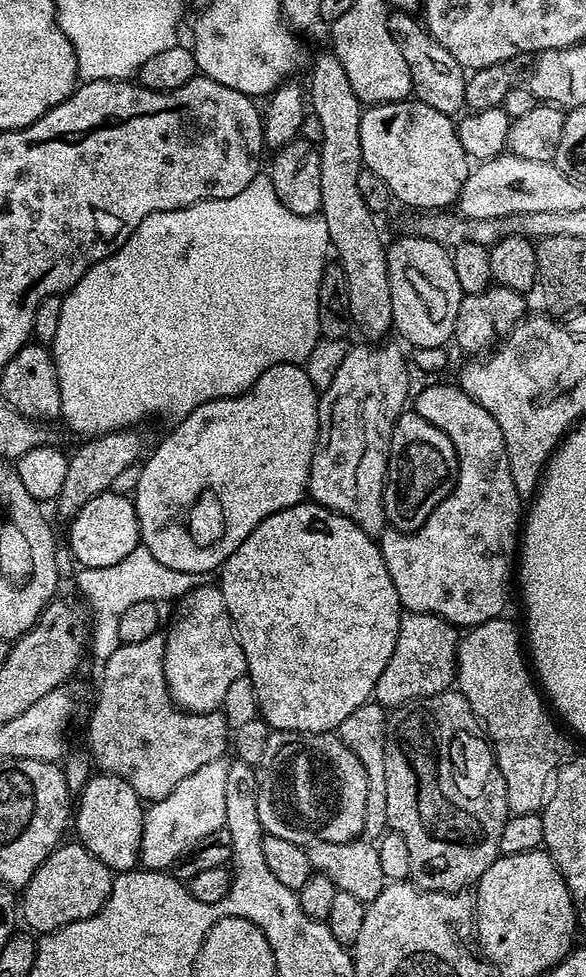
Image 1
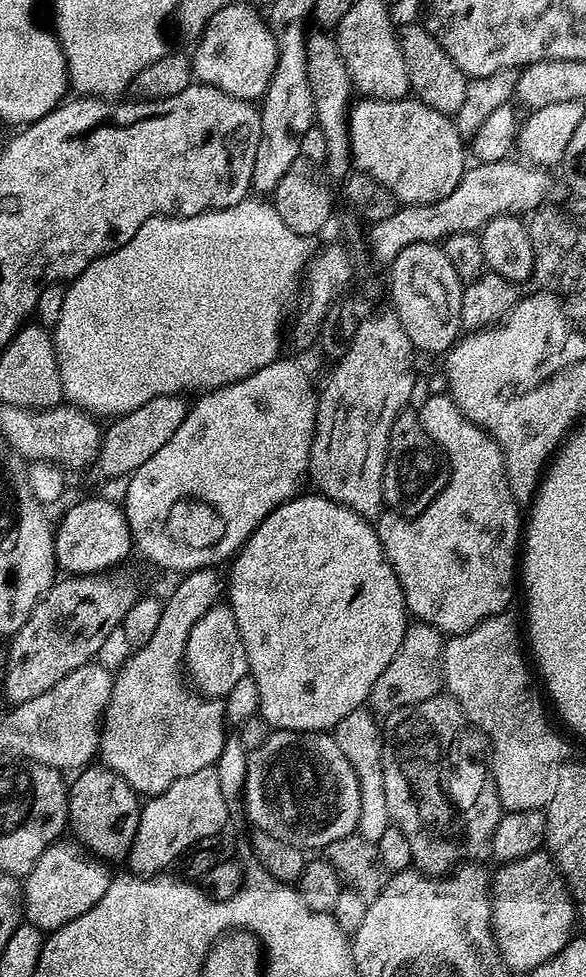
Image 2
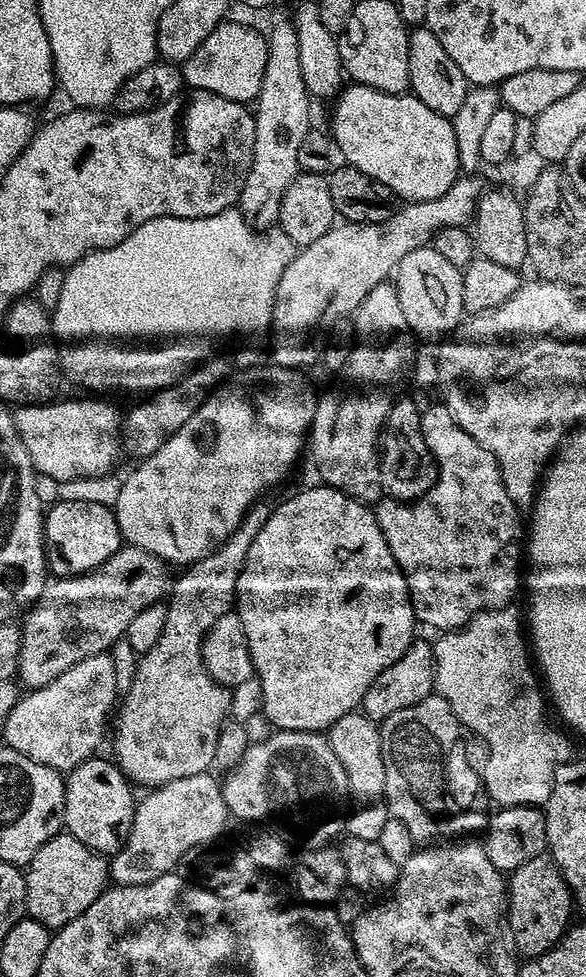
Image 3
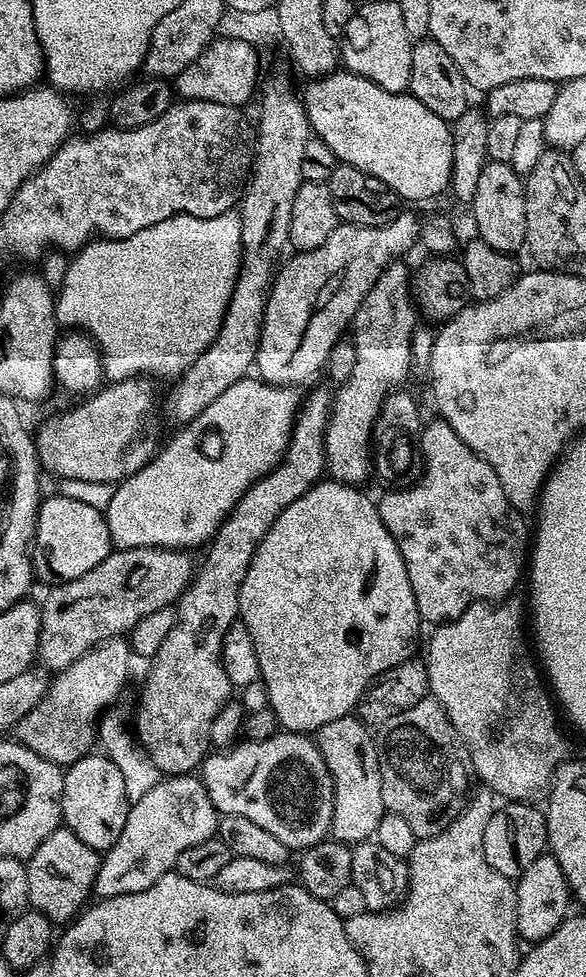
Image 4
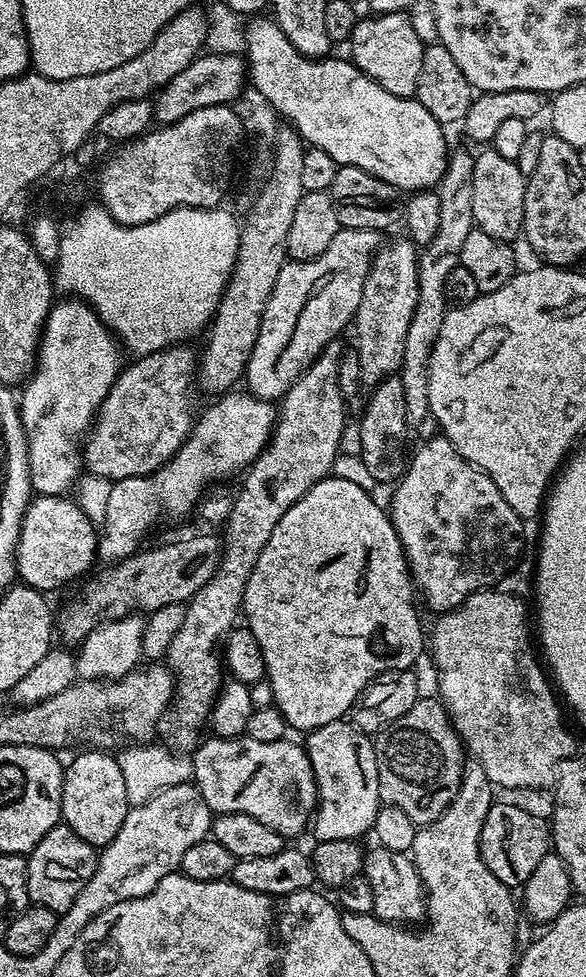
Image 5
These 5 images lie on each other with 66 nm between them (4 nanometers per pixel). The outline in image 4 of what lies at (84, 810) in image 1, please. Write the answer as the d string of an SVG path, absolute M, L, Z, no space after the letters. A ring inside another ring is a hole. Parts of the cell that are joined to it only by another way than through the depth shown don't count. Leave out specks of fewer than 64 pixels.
M89 754L63 769L64 785L60 799L63 827L70 829L86 846L101 854L108 851L126 826L130 803L119 767L105 754Z

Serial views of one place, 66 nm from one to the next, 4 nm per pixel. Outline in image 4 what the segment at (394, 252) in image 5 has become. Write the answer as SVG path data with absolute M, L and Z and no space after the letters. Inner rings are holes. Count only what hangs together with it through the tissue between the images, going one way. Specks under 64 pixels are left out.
M397 262L394 264L388 264L386 270L382 270L382 274L378 278L378 282L374 282L374 286L370 290L370 294L366 294L366 298L362 302L362 306L358 306L356 311L356 317L352 320L350 325L350 336L354 341L357 348L357 361L354 365L354 372L350 374L350 378L344 384L339 385L335 389L334 395L332 397L332 413L328 419L328 425L326 426L326 434L324 435L324 466L327 475L338 481L340 484L351 484L353 486L363 485L363 480L367 476L371 477L374 472L374 449L372 447L372 428L376 425L376 419L378 414L382 410L382 402L386 399L393 390L399 389L400 384L403 382L407 376L410 376L410 369L412 367L412 355L410 354L410 342L412 341L412 332L418 326L418 320L416 320L416 314L418 316L418 308L414 303L414 284L410 279L410 274L408 278L408 268L404 265L404 262Z

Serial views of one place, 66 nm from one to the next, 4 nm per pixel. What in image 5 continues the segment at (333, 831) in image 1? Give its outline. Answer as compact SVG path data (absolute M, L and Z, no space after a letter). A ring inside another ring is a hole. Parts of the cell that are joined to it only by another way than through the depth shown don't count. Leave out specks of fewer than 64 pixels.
M213 736L208 740L201 739L198 747L191 753L192 777L197 790L202 794L206 806L214 814L229 812L230 814L250 814L250 818L258 818L265 826L270 826L279 836L291 838L299 834L303 828L309 827L313 819L318 797L316 779L310 766L310 758L304 751L303 743L295 744L292 738L278 742L254 742L249 736Z

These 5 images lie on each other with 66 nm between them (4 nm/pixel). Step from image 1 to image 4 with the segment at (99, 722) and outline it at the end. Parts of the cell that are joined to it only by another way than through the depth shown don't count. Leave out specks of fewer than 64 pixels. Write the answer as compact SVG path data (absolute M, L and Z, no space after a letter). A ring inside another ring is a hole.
M324 388L303 397L300 410L296 413L296 424L292 428L292 437L287 450L284 451L284 457L263 478L252 483L250 490L242 494L242 498L234 506L232 513L222 522L222 526L210 541L210 547L207 549L209 550L208 557L205 558L204 564L202 560L197 567L192 583L180 595L175 605L176 625L170 630L170 634L166 634L158 654L150 658L152 669L149 670L148 677L144 680L144 689L140 692L140 704L138 700L138 707L134 712L134 735L139 741L139 747L143 748L145 754L153 760L154 766L161 774L182 776L195 773L203 765L204 757L209 755L212 748L210 725L214 723L214 718L218 718L218 710L222 710L222 706L229 704L234 696L234 686L226 674L220 651L226 638L226 630L232 624L237 623L240 614L238 594L242 590L246 570L254 558L254 550L258 550L262 538L266 538L278 514L282 514L282 510L286 510L290 502L302 498L302 494L306 494L306 490L325 475L324 435L332 413L332 397L333 393L327 392Z

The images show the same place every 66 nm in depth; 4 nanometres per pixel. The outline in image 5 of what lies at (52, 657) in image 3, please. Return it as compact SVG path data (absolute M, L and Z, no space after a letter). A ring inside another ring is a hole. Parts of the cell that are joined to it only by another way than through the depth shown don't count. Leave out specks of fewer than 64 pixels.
M219 535L188 536L185 540L172 540L169 544L160 544L149 552L137 551L136 555L119 560L116 564L105 567L80 592L77 600L72 600L64 609L58 612L58 636L65 645L79 646L93 630L109 618L123 617L129 614L147 614L158 610L158 606L184 604L192 599L218 570L220 560L224 556L224 546Z

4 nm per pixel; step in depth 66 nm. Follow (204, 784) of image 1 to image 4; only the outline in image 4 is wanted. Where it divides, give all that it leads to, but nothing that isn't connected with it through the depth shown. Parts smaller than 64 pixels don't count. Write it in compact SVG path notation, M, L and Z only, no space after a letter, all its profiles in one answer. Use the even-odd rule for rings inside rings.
M196 774L182 776L165 775L152 790L142 798L130 804L126 826L122 826L122 834L118 842L103 853L100 869L96 875L95 895L100 898L120 896L123 892L146 890L158 882L158 878L169 875L175 869L178 858L189 846L197 842L213 839L218 832L218 813L214 802L210 802L210 794L206 790L203 779Z

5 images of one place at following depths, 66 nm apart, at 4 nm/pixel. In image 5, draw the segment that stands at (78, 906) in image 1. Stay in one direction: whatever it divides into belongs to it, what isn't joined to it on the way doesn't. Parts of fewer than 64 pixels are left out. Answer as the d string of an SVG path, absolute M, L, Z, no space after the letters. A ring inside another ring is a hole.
M61 822L54 825L50 834L34 846L34 850L27 853L28 861L28 899L32 904L41 904L43 908L57 914L70 910L74 898L82 894L82 886L90 882L96 869L98 859L97 849L86 843L74 830Z

